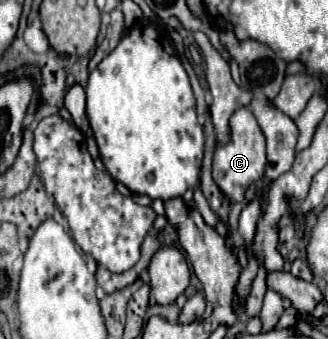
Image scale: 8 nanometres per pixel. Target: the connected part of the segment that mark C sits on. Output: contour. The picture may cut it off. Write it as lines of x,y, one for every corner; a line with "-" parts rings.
242,107
230,119
230,143
216,147
214,163
212,163
212,179
232,203
240,203
240,201
244,201
246,189
252,183
262,181
264,169
266,169
264,135
262,135
254,115
246,107

